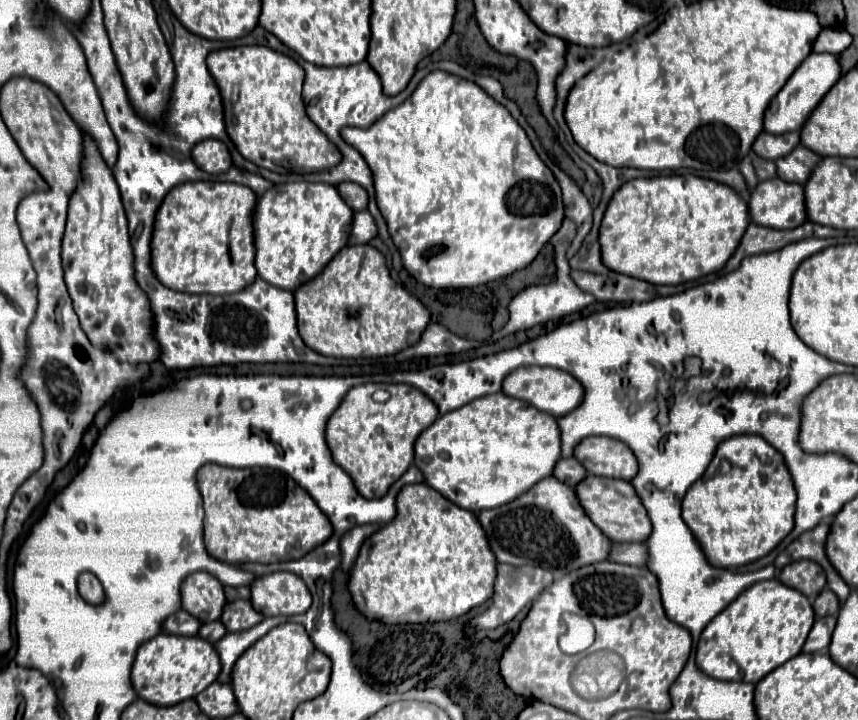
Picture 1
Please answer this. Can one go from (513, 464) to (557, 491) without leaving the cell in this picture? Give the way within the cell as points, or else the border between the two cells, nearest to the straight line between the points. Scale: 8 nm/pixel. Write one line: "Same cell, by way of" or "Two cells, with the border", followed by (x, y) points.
Two cells, with the border (476, 513), (514, 502), (517, 498), (522, 497), (523, 494), (531, 491), (531, 488), (537, 482), (550, 478), (553, 475)

